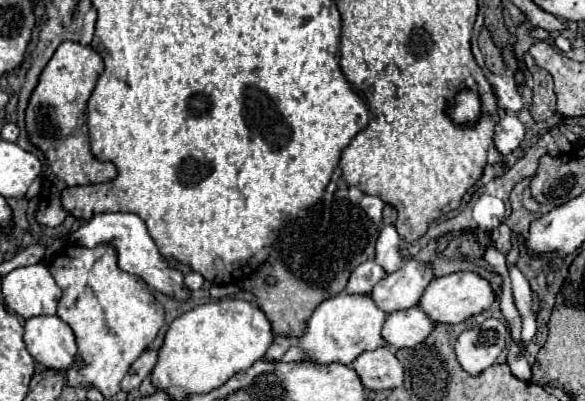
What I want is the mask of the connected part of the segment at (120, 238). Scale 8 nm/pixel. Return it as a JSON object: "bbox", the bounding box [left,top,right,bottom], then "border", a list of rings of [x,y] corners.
{"bbox":[71,212,191,302],"border":[[[107,212],[107,214],[93,216],[85,226],[81,226],[77,232],[71,234],[71,240],[81,246],[97,246],[103,242],[113,242],[113,246],[117,248],[117,254],[119,254],[121,270],[143,278],[149,284],[149,288],[153,288],[161,294],[173,296],[177,302],[185,302],[191,296],[191,290],[185,286],[185,274],[177,266],[171,266],[169,260],[161,256],[155,240],[149,236],[145,222],[137,214]]]}

